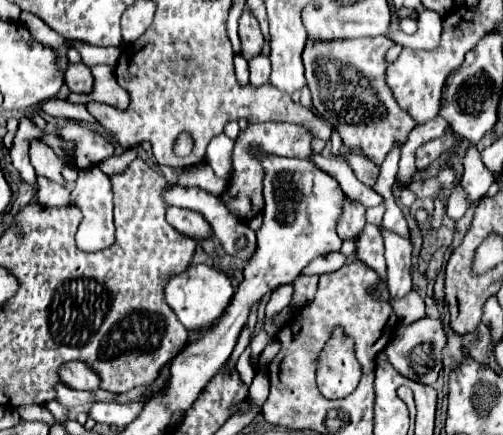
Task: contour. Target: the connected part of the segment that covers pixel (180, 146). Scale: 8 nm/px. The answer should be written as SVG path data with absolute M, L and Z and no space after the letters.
M189 134L177 136L177 140L173 144L173 152L177 152L177 156L187 156L191 152L191 138L189 138Z

